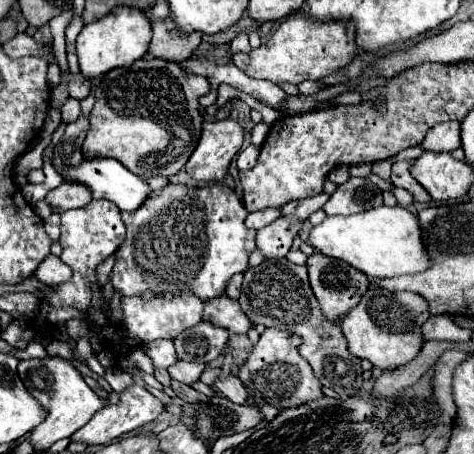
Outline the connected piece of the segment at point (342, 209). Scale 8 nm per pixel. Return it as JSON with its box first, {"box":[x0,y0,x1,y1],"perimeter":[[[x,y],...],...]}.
{"box":[325,177,383,215],"perimeter":[[[351,177],[329,197],[329,201],[325,203],[325,215],[355,215],[379,207],[381,203],[383,197],[377,185],[363,177]]]}

